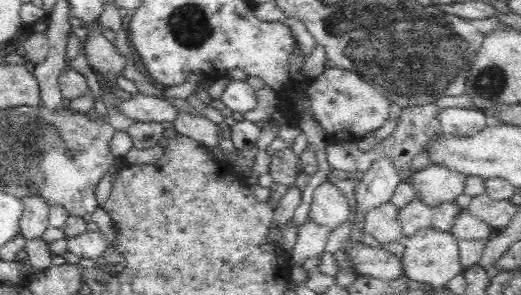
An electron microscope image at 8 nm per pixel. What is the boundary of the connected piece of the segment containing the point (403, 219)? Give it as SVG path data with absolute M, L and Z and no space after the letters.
M418 198L398 210L398 221L402 225L404 238L408 238L424 227L450 231L454 220L463 211L464 209L454 201L430 206Z

